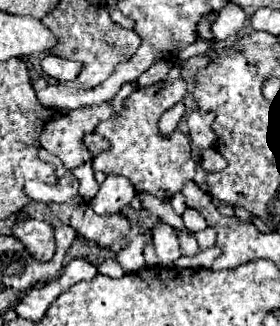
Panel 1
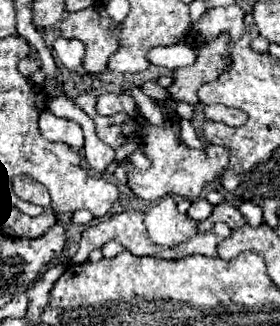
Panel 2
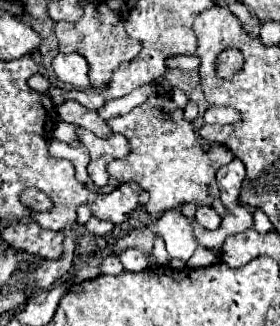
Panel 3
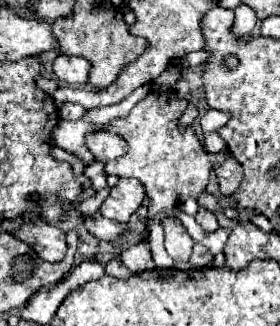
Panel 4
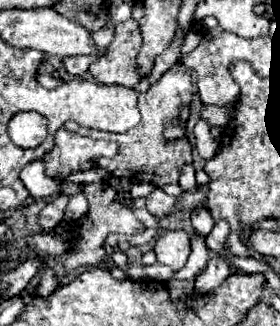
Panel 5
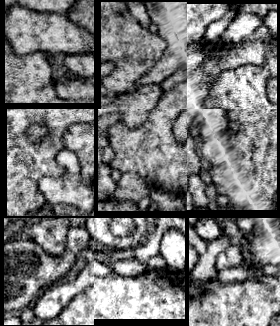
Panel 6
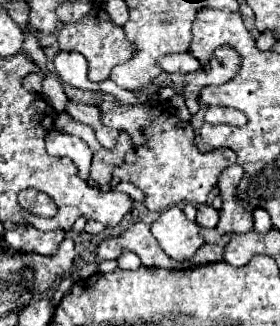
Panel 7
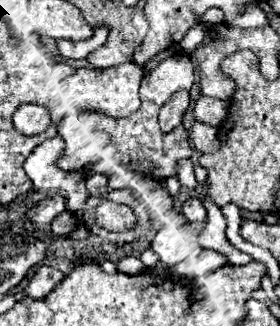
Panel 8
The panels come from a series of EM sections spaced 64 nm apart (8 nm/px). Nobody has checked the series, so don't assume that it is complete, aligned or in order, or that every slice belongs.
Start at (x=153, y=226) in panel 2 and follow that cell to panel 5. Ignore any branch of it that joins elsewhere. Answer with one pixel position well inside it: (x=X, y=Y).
(x=173, y=248)

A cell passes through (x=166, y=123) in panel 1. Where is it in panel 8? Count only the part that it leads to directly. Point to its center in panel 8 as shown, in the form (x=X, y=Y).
(x=172, y=114)

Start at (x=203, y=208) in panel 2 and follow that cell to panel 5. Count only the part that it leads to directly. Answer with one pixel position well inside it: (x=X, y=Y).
(x=204, y=222)

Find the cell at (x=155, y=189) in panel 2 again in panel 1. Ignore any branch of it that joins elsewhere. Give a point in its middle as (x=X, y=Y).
(x=156, y=164)

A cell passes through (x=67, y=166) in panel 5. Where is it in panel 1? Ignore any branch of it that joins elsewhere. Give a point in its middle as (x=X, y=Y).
(x=64, y=135)

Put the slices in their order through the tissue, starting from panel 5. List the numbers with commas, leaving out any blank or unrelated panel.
5, 8, 6, 1, 4, 3, 7, 2

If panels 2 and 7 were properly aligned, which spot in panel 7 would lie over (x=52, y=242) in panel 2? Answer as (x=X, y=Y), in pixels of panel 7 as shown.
(x=62, y=256)

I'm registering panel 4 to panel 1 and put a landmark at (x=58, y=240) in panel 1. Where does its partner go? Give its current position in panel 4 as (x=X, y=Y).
(x=68, y=241)

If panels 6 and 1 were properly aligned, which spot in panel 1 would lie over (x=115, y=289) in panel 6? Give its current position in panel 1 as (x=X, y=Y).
(x=106, y=291)

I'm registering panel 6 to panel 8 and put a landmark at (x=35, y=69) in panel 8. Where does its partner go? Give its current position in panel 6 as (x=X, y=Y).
(x=40, y=79)

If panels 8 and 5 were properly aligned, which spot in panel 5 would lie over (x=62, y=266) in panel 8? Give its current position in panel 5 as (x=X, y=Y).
(x=66, y=274)

